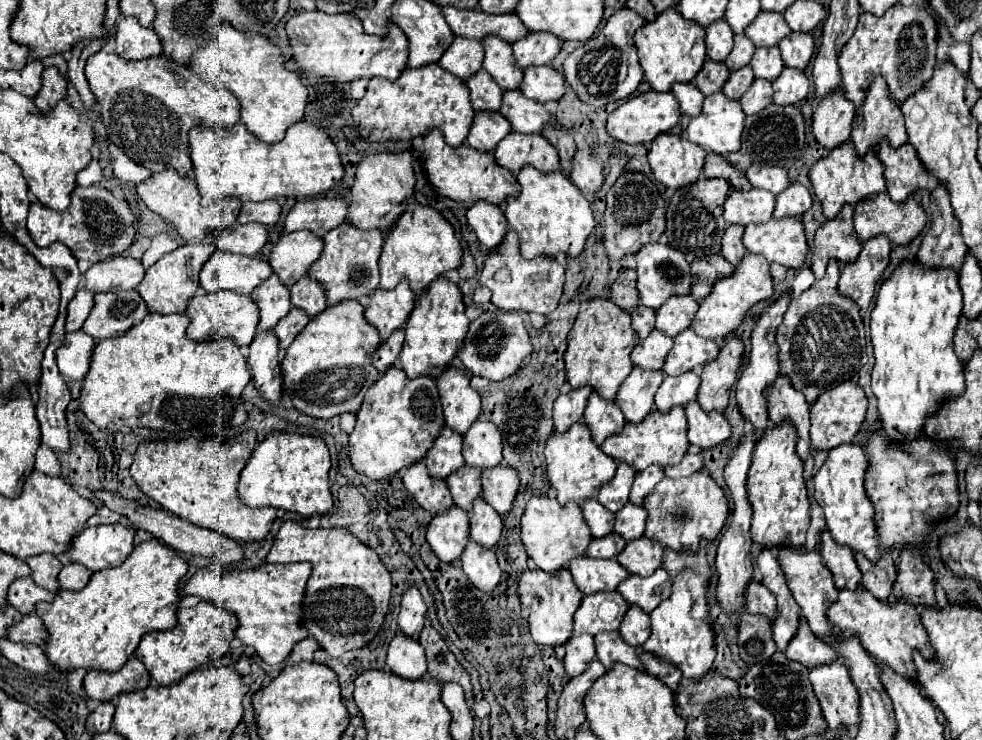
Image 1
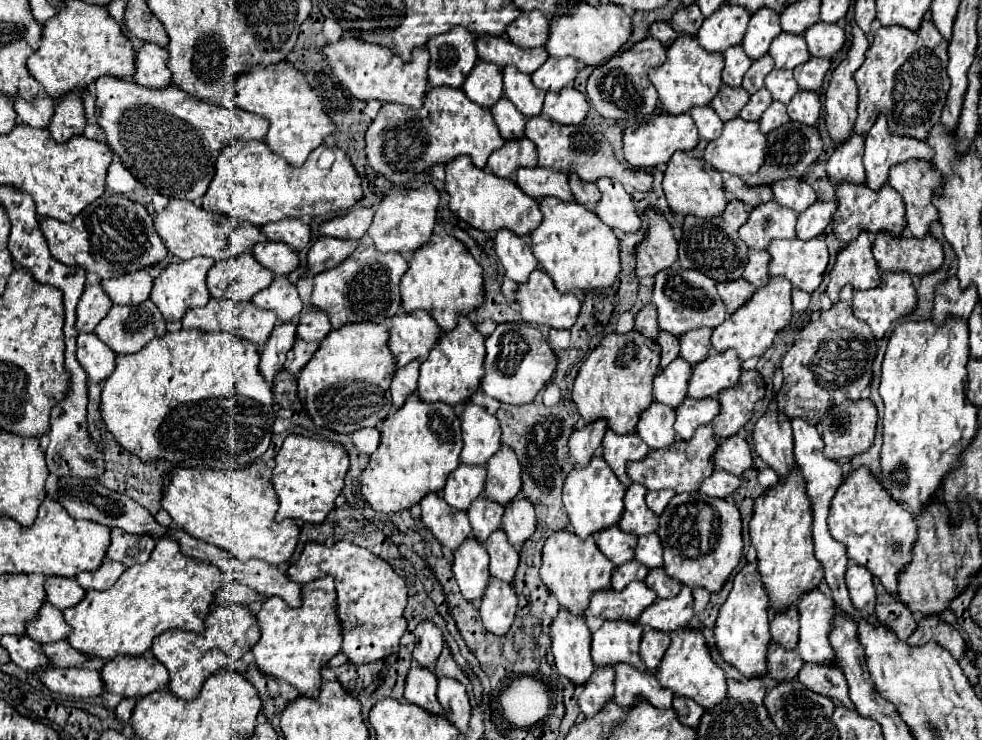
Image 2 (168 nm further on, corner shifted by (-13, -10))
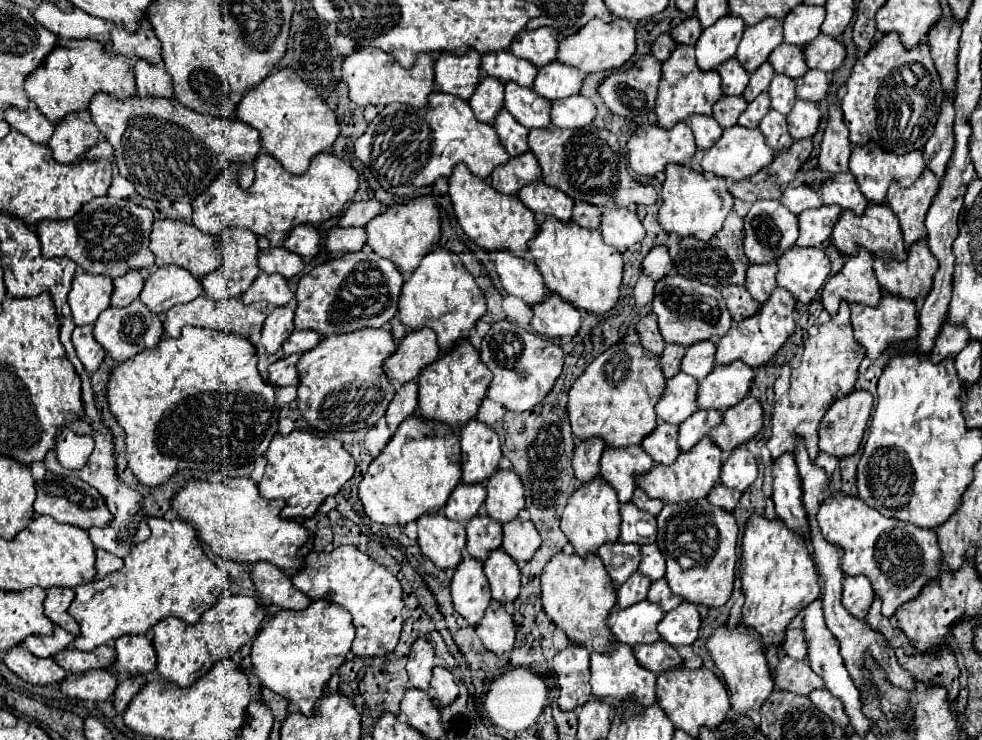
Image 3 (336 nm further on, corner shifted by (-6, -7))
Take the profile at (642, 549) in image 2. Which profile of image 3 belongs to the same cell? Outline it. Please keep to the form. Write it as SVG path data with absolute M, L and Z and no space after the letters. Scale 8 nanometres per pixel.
M643 545L641 547L641 565L639 565L639 571L643 575L647 575L651 581L659 581L665 577L665 559L661 555L661 551L657 549L657 545Z

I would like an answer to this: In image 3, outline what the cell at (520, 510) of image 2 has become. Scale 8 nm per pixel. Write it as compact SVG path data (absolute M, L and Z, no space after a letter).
M515 519L503 525L503 545L501 547L519 567L523 567L525 563L533 559L535 551L541 547L541 535L537 533L531 521L521 523L521 519Z

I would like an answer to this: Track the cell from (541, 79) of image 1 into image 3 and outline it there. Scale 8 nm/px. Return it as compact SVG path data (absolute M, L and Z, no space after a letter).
M573 95L567 99L559 99L551 107L551 121L561 129L581 129L593 123L597 115L597 107L591 99L583 95Z

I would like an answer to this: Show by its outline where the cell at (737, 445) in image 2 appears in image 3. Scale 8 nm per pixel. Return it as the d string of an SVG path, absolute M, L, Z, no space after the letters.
M737 447L723 463L721 471L721 483L729 489L747 491L751 483L757 479L757 461L755 457L745 449Z

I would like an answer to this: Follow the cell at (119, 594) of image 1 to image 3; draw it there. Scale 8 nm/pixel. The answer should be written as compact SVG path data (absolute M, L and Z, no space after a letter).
M153 517L149 519L149 529L151 535L143 543L137 543L123 559L123 569L105 579L75 587L75 599L69 607L69 615L73 615L81 627L81 637L73 641L75 649L93 651L111 639L147 633L167 615L181 617L185 623L193 625L215 605L217 597L227 587L229 573L207 559L189 523Z

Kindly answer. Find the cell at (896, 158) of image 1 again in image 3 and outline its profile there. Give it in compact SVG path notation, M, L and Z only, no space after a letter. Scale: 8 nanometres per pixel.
M925 169L925 173L907 189L891 183L887 191L887 203L899 219L905 247L911 247L915 241L927 237L925 215L931 207L931 199L935 199L937 189L939 179L929 169Z

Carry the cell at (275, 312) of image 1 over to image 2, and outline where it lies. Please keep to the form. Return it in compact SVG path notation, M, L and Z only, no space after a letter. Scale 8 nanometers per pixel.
M288 278L274 280L268 288L256 294L252 300L260 310L272 310L276 312L280 322L290 322L294 316L298 316L304 308L296 286Z

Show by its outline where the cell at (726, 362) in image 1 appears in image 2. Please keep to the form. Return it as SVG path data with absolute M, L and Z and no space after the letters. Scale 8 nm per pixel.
M744 370L738 386L732 386L730 390L722 390L722 394L718 394L720 412L718 418L714 418L712 422L714 432L720 438L736 434L750 420L754 404L764 398L764 392L766 386L760 372Z

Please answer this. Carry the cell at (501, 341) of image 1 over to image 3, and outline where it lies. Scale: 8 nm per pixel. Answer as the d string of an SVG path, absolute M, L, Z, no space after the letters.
M499 321L491 325L489 333L483 337L481 361L493 373L487 397L495 403L501 403L509 411L519 413L539 405L563 371L563 351L559 345L535 333L529 333L511 321Z

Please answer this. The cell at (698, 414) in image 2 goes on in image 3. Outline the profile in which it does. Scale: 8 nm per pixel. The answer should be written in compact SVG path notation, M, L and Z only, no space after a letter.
M699 409L695 415L691 415L687 421L679 425L679 447L683 451L689 451L701 437L709 435L713 427L717 427L723 421L719 411L703 411Z

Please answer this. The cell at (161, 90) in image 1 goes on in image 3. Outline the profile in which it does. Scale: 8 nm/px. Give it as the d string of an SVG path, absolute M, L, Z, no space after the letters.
M99 93L91 99L89 113L93 123L99 127L101 135L111 143L115 149L115 161L119 167L119 175L131 181L137 189L139 195L159 201L161 197L167 197L171 201L193 201L199 197L211 183L217 179L227 167L237 167L239 169L239 187L247 189L251 187L255 179L253 171L253 161L261 149L261 139L259 131L255 131L251 125L243 121L223 121L217 117L209 115L199 115L187 107L183 107L177 99L141 99L133 97L127 101L113 99L111 95Z

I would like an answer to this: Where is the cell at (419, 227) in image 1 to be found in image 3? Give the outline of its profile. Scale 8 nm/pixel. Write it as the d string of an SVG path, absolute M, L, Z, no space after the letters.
M443 247L433 249L415 269L415 273L405 281L401 299L399 299L399 319L411 329L429 327L437 333L437 343L441 351L449 351L455 341L467 339L469 331L477 325L477 321L485 315L485 297L477 287L475 279L461 265L459 255L445 251Z

